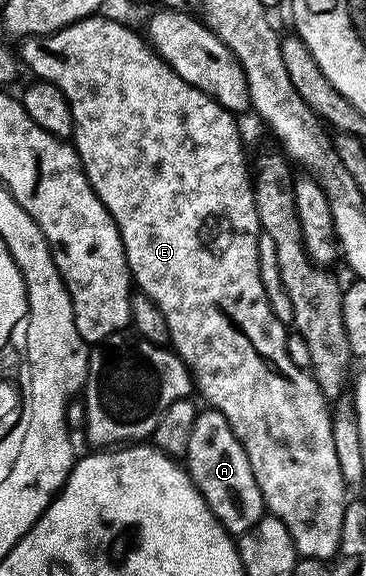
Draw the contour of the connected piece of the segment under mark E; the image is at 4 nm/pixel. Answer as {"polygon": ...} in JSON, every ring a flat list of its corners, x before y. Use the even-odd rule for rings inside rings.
{"polygon":[[92,16,82,18,80,22,69,24,52,34,35,34,31,38,24,38,18,43,17,54,22,65,27,66,35,73,36,79,44,82,52,82,65,96,65,100,71,109,73,116,73,145,79,153,79,159,83,165,83,171,87,174,89,184,93,192,105,204,109,216,119,229,121,244,125,248,127,263,131,269,134,285,142,293,151,297,165,312,165,320,169,324,171,333,170,345,173,347,179,359,186,364,191,371,194,389,204,398,206,405,212,410,221,412,225,420,229,420,229,428,241,440,245,448,245,456,249,456,249,464,253,468,253,476,257,480,257,488,261,488,264,507,269,511,270,517,279,518,281,524,289,532,289,536,295,545,295,552,299,558,321,558,331,560,339,554,341,544,341,520,345,520,345,508,347,502,343,493,345,487,341,476,341,464,337,464,337,448,333,448,333,432,331,431,332,407,329,400,321,392,321,388,315,382,315,377,304,367,293,364,289,360,287,351,288,327,277,316,273,316,273,308,269,308,265,288,261,284,259,275,259,227,257,208,254,202,253,174,247,170,247,154,243,151,243,142,239,139,239,126,235,123,236,115,226,110,224,106,209,97,205,92,198,90,193,84,181,80,177,72,168,62,163,61,150,45,145,41,144,35,135,30,130,30,123,22,115,18,99,18]]}

